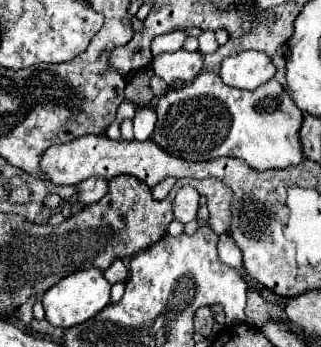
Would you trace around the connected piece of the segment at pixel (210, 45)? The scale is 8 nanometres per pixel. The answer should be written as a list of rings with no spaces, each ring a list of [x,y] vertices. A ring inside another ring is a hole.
[[[203,31],[199,36],[199,52],[201,52],[201,54],[211,54],[211,52],[215,52],[217,48],[219,48],[219,44],[217,44],[214,31]]]

